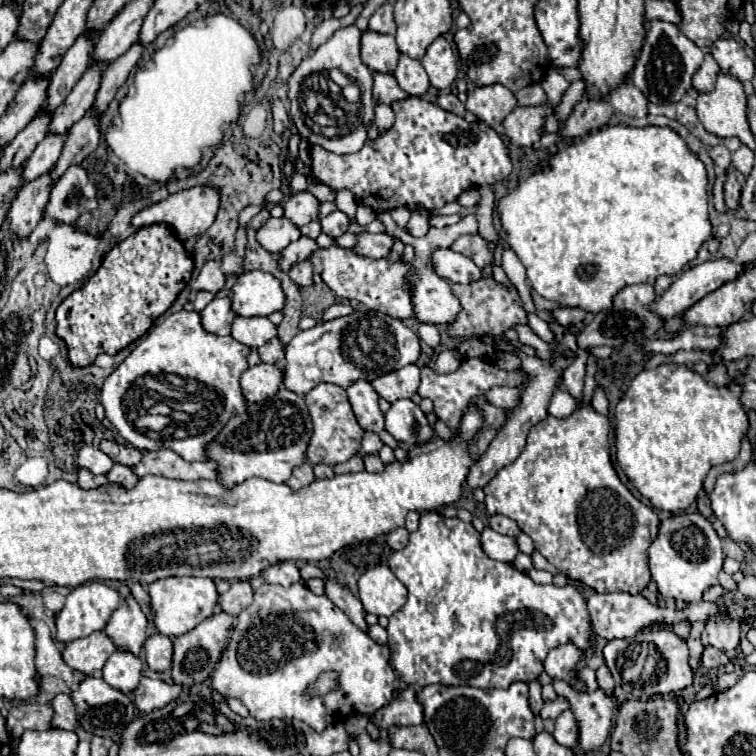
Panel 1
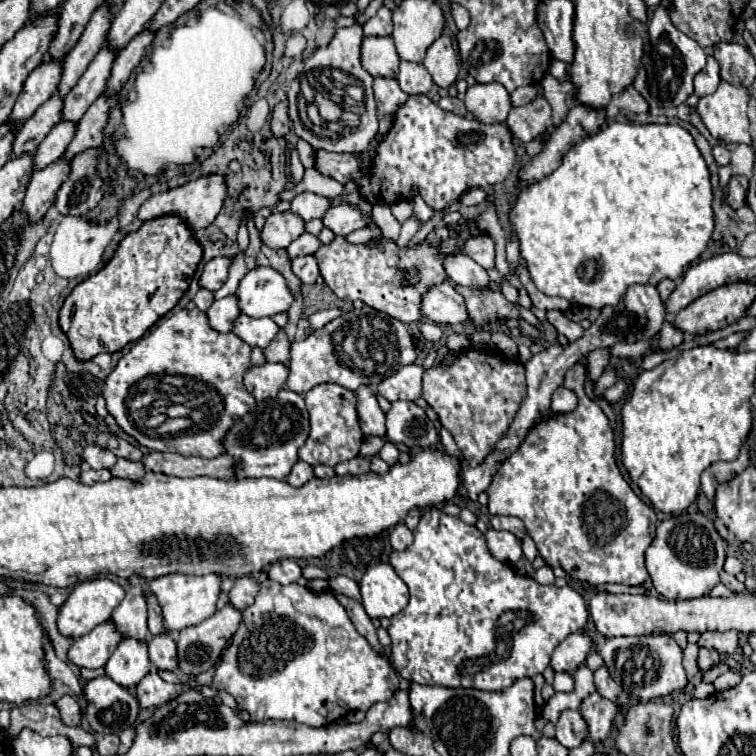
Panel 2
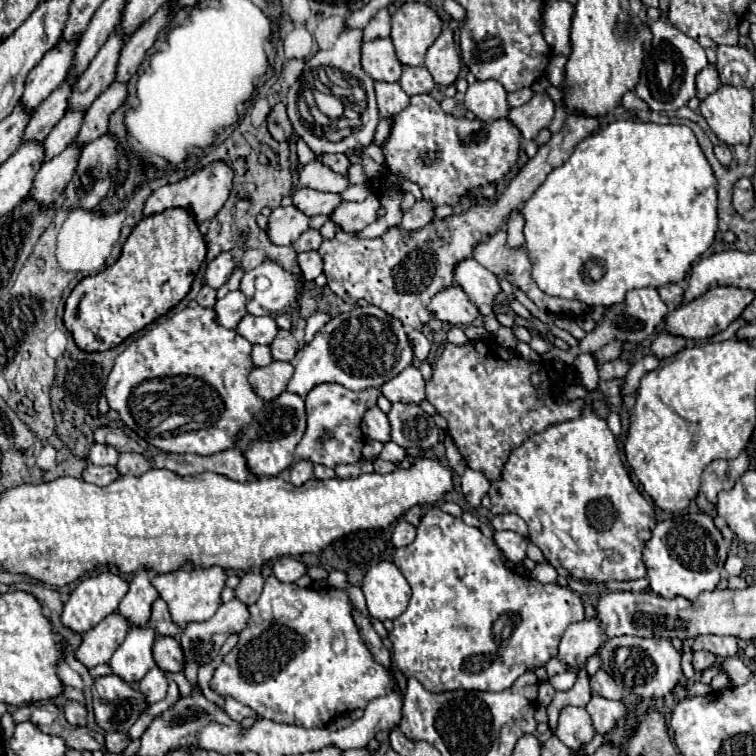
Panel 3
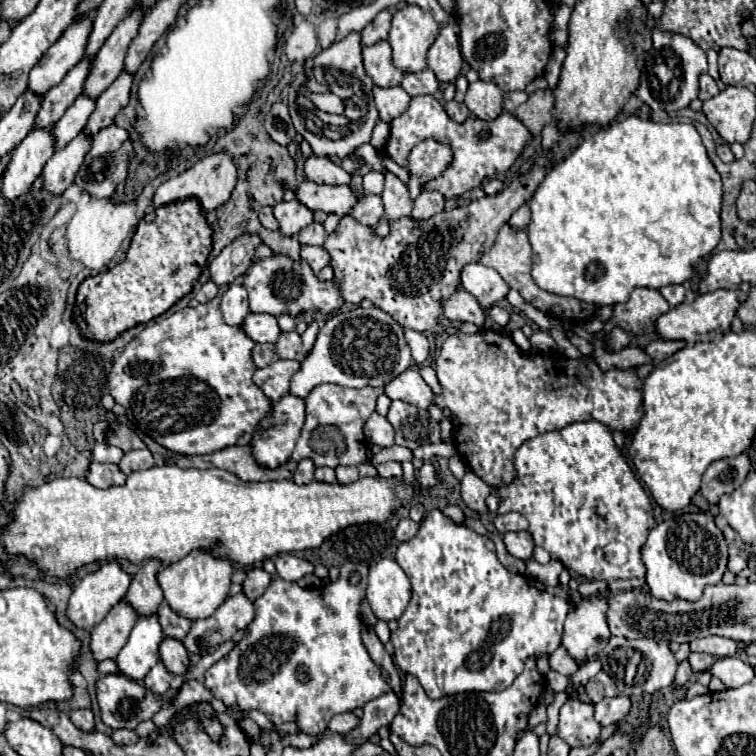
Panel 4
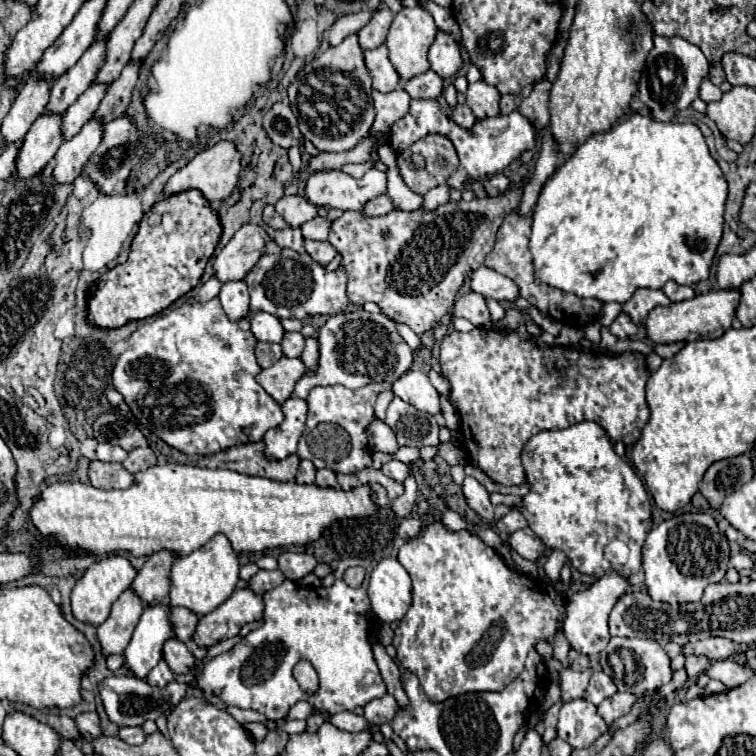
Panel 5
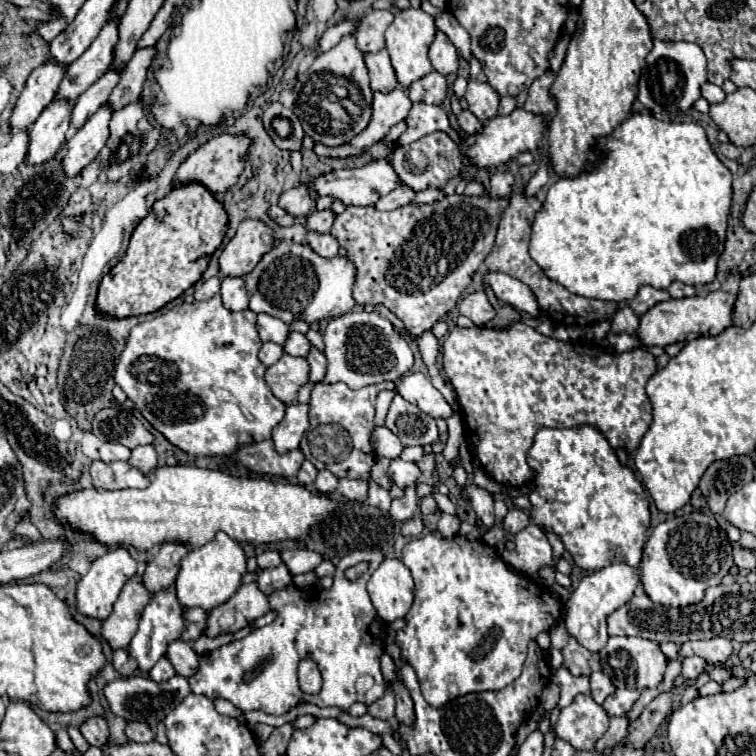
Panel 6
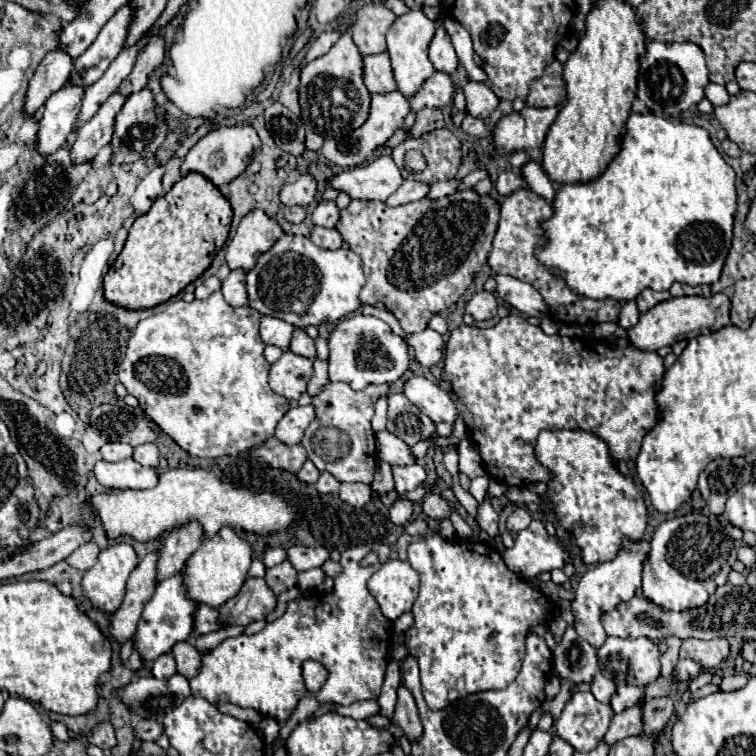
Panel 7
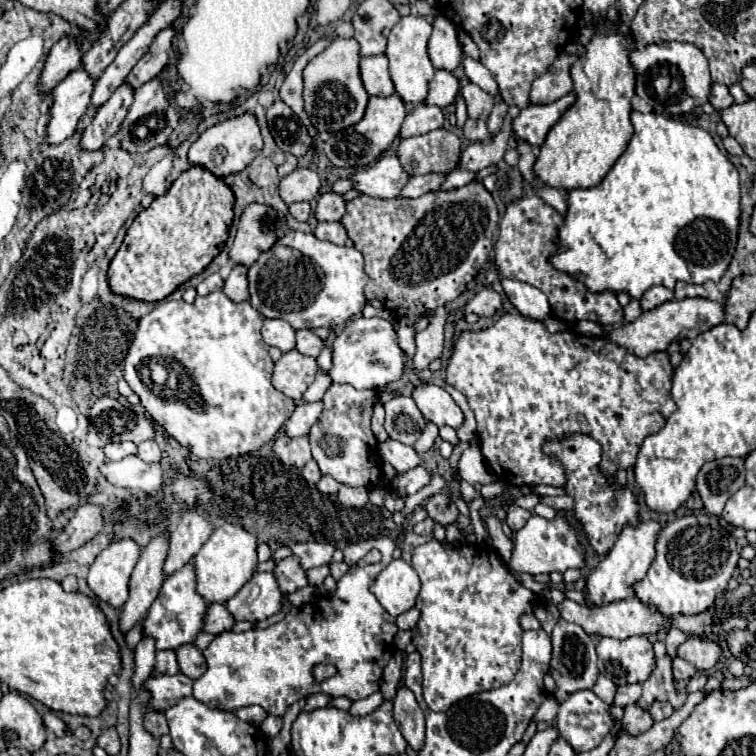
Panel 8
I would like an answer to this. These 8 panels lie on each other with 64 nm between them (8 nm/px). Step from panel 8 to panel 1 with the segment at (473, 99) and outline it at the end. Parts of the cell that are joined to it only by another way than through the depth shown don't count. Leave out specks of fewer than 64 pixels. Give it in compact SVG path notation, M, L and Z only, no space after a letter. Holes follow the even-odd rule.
M502 84L476 88L472 94L468 94L466 100L466 108L474 112L480 122L492 128L500 126L516 106L518 102L514 92L510 88L504 88Z

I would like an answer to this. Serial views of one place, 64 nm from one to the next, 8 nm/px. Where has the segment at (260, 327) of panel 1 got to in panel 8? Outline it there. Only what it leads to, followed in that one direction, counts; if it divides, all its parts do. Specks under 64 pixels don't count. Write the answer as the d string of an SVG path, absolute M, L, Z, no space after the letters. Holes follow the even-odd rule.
M264 320L262 338L268 346L276 346L282 352L294 348L294 328L286 320Z

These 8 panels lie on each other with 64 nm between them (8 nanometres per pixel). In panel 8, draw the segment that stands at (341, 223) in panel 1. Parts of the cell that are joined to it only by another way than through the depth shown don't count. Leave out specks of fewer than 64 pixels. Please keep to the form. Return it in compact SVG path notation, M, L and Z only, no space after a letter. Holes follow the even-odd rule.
M428 174L428 176L416 176L416 178L410 178L408 184L400 190L400 198L418 198L426 192L432 192L432 190L438 190L440 184L442 184L444 176L440 174Z

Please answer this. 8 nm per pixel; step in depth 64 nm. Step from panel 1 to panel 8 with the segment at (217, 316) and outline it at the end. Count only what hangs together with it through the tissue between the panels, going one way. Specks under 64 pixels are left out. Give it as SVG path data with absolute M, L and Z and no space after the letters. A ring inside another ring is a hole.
M234 266L230 276L224 280L224 294L232 300L232 302L244 302L248 300L248 280L246 280L246 272L248 268L244 266Z

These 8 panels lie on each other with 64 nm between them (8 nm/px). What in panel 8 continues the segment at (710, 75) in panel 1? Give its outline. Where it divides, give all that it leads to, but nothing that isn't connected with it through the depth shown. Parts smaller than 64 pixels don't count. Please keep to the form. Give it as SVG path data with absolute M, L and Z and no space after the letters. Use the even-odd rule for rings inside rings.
M712 84L710 104L712 104L716 110L722 110L722 108L728 108L730 104L734 104L734 98L730 96L728 86L724 86L724 84Z

